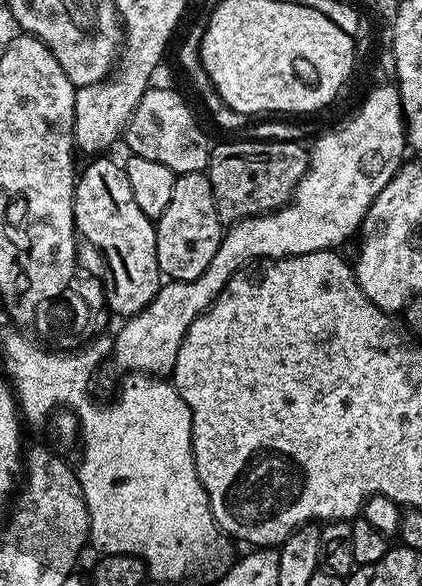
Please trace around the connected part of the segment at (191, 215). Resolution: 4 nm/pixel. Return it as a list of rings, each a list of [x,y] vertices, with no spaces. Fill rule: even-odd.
[[[180,173],[172,187],[172,203],[156,221],[158,272],[172,281],[194,281],[212,263],[222,242],[224,222],[218,218],[212,183],[206,173]]]

